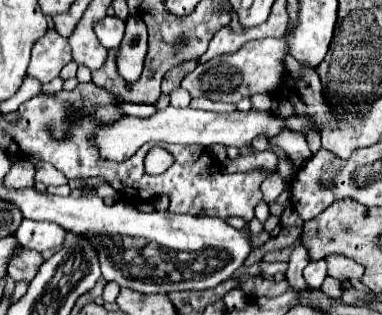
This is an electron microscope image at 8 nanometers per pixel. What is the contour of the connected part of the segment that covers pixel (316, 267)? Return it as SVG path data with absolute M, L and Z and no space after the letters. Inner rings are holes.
M317 260L317 262L309 262L305 272L303 272L307 284L311 288L319 288L323 284L323 280L327 278L327 262L325 260Z

